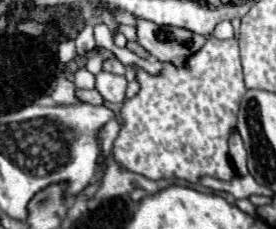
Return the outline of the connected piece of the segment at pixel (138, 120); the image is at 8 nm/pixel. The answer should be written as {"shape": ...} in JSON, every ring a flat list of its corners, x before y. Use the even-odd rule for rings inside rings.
{"shape":[[208,36,206,44,198,54,190,54,182,66,172,62,162,62,160,74,150,74,144,68,136,68,136,82,140,84,138,94,124,102,120,108,120,134,114,140,114,160,130,172,142,174,150,180,186,180,190,184,200,182,202,176,212,176,220,180,232,180,234,168,228,160,228,136,236,128,236,114,240,106,240,98,246,94,238,40,218,40]]}

